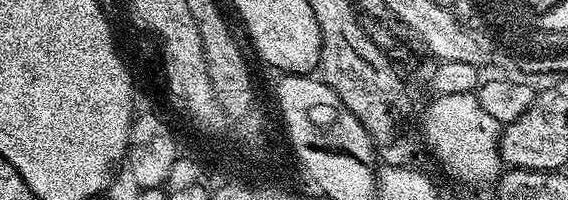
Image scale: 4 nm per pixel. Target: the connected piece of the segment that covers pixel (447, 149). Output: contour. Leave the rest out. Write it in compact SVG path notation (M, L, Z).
M473 92L434 95L433 101L419 116L419 136L431 151L437 152L441 164L457 180L489 180L502 171L501 133L503 126L479 106Z

